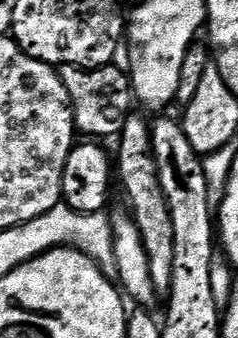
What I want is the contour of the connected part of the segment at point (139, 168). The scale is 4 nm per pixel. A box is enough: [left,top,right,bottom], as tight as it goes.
[114,113,174,297]

